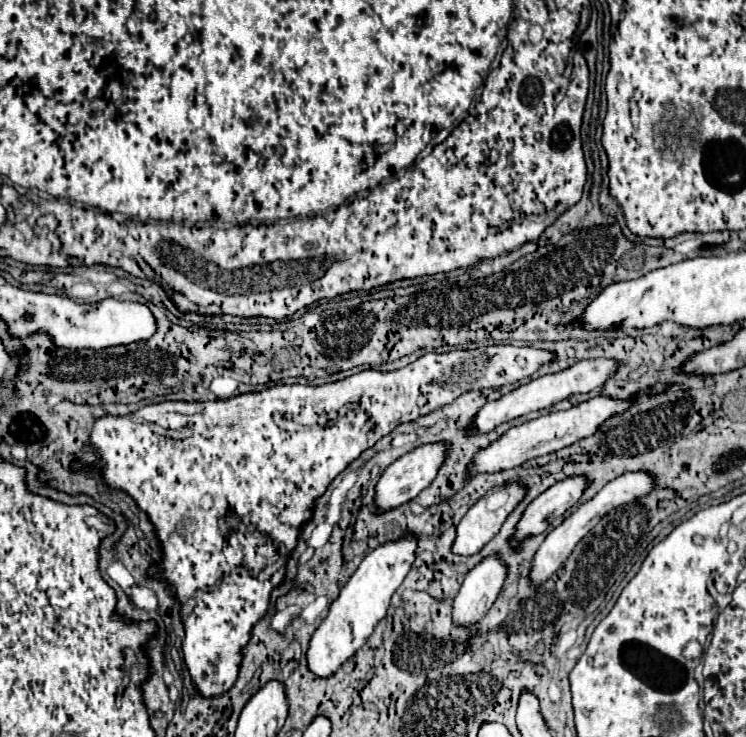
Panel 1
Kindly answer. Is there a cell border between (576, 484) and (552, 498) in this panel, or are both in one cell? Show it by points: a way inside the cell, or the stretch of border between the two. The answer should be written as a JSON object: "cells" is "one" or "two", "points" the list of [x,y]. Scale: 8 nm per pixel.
{"cells":"one","points":[[562,494]]}

